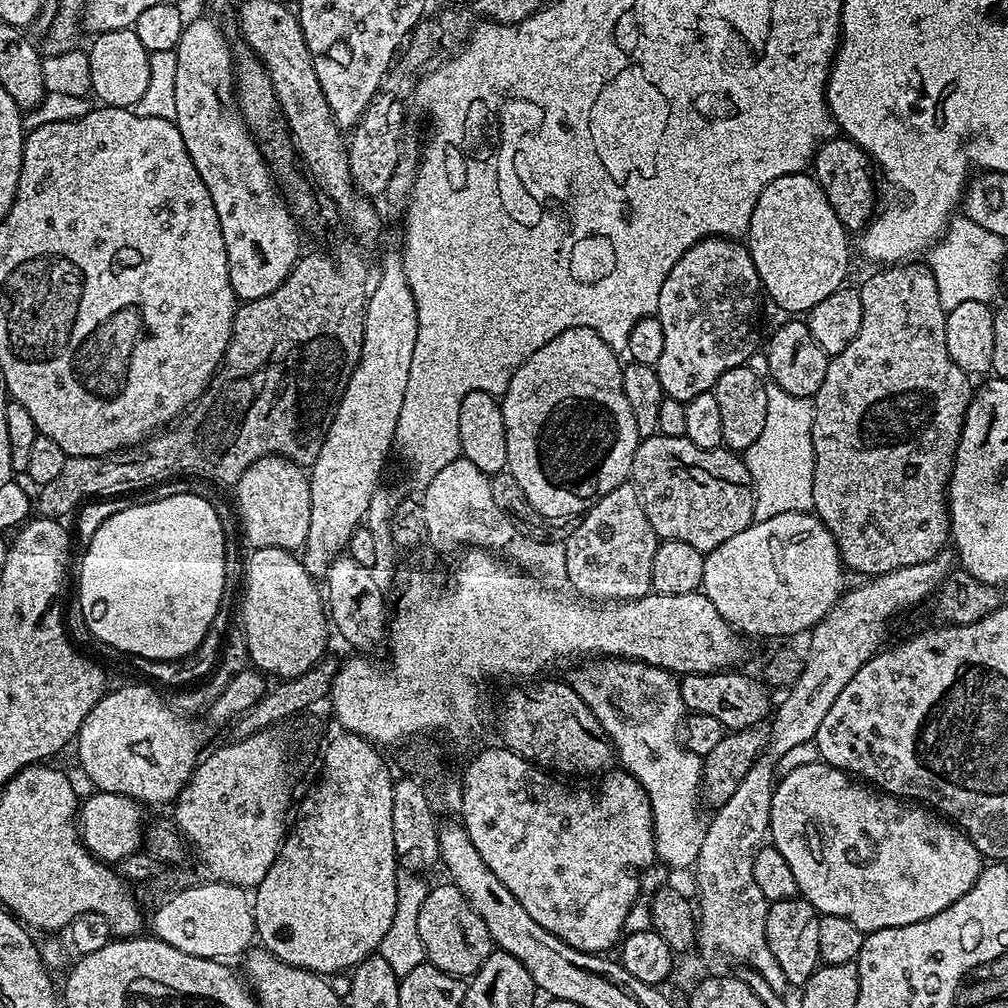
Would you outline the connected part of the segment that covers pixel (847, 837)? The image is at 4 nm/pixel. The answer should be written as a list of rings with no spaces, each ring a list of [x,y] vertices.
[[[823,762],[815,763],[800,764],[797,768],[790,769],[785,776],[783,773],[779,777],[776,787],[772,790],[770,826],[768,830],[771,847],[776,848],[778,854],[782,854],[782,858],[786,858],[790,871],[793,872],[794,878],[798,882],[799,895],[815,906],[817,912],[825,916],[846,918],[850,922],[854,922],[854,926],[858,926],[858,930],[862,930],[867,934],[869,932],[877,932],[883,928],[893,928],[894,926],[906,926],[914,922],[922,922],[926,918],[946,910],[946,906],[958,902],[958,898],[962,898],[962,894],[966,894],[966,890],[970,890],[970,886],[974,886],[974,882],[978,878],[982,867],[982,857],[974,846],[974,842],[970,842],[967,834],[961,832],[955,824],[949,822],[943,815],[937,814],[919,803],[907,798],[889,796],[875,787],[865,786],[863,783],[857,782],[849,773],[837,768],[831,768]]]

